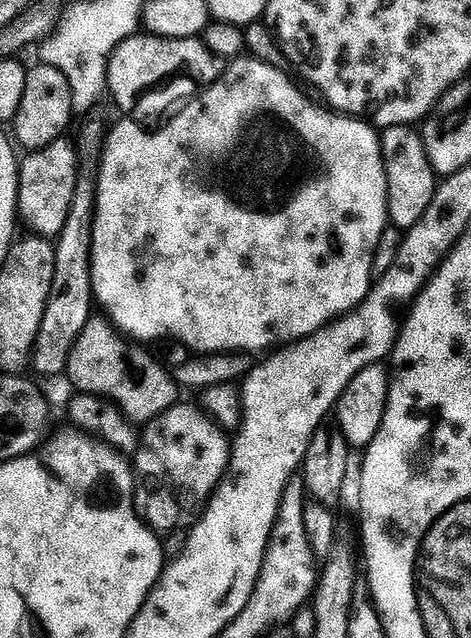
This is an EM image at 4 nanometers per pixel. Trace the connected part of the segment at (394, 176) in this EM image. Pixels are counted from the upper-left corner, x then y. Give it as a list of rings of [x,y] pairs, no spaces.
[[[415,126],[386,127],[380,135],[380,152],[388,182],[388,218],[391,226],[407,229],[422,221],[422,213],[430,209],[438,186],[436,170],[430,165],[424,148],[423,134]]]

